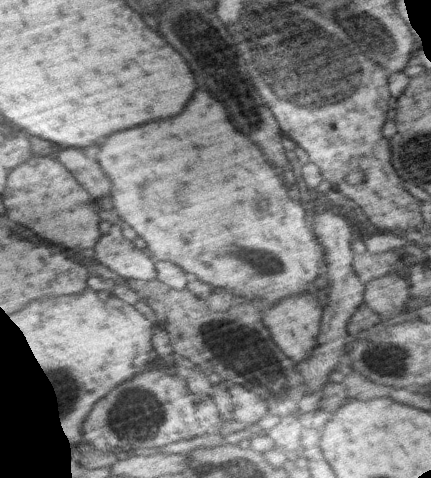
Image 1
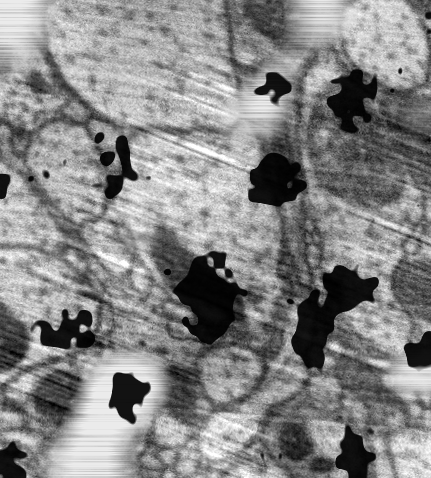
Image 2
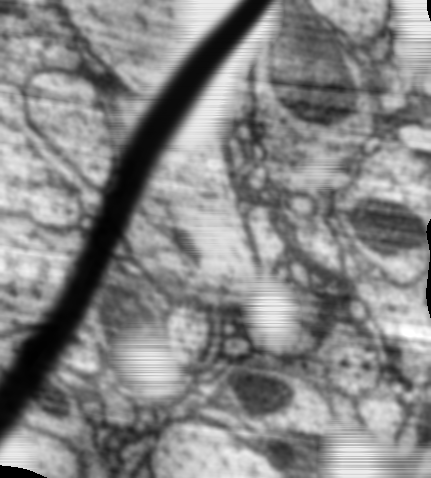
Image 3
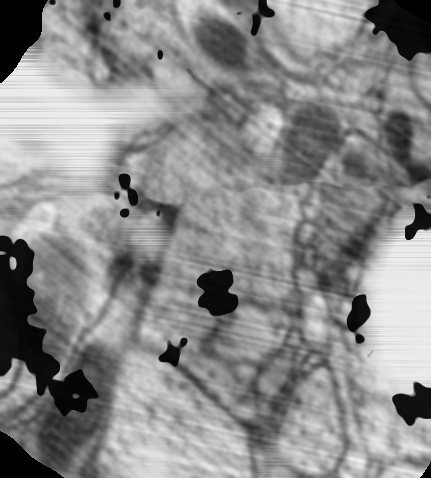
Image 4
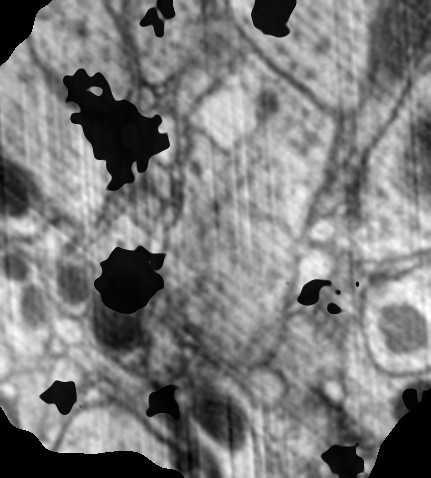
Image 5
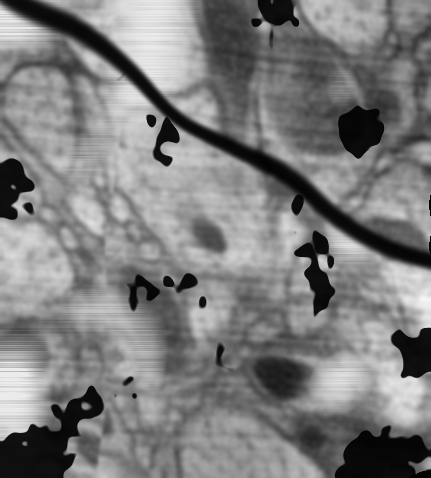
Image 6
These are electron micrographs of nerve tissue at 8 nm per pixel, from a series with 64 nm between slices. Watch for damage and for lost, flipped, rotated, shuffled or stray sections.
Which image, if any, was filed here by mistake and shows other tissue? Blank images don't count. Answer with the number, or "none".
none

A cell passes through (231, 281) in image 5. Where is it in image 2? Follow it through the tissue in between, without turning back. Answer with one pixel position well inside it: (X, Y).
(208, 226)

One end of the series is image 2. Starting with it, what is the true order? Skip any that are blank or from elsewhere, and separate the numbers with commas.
2, 1, 6, 3, 4, 5

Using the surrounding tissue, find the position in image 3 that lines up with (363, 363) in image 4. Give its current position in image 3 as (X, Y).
(69, 209)

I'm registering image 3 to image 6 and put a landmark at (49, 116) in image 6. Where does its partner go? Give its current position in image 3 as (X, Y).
(79, 127)

